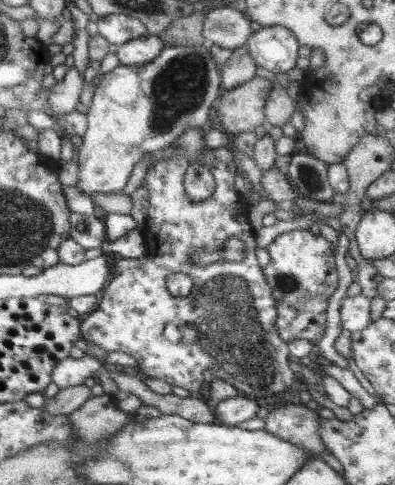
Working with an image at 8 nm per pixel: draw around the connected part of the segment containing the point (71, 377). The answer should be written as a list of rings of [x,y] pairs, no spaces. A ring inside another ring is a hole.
[[[84,355],[81,358],[70,356],[63,358],[52,371],[51,379],[60,389],[72,388],[83,384],[86,378],[92,378],[103,367],[103,360],[93,355]]]

